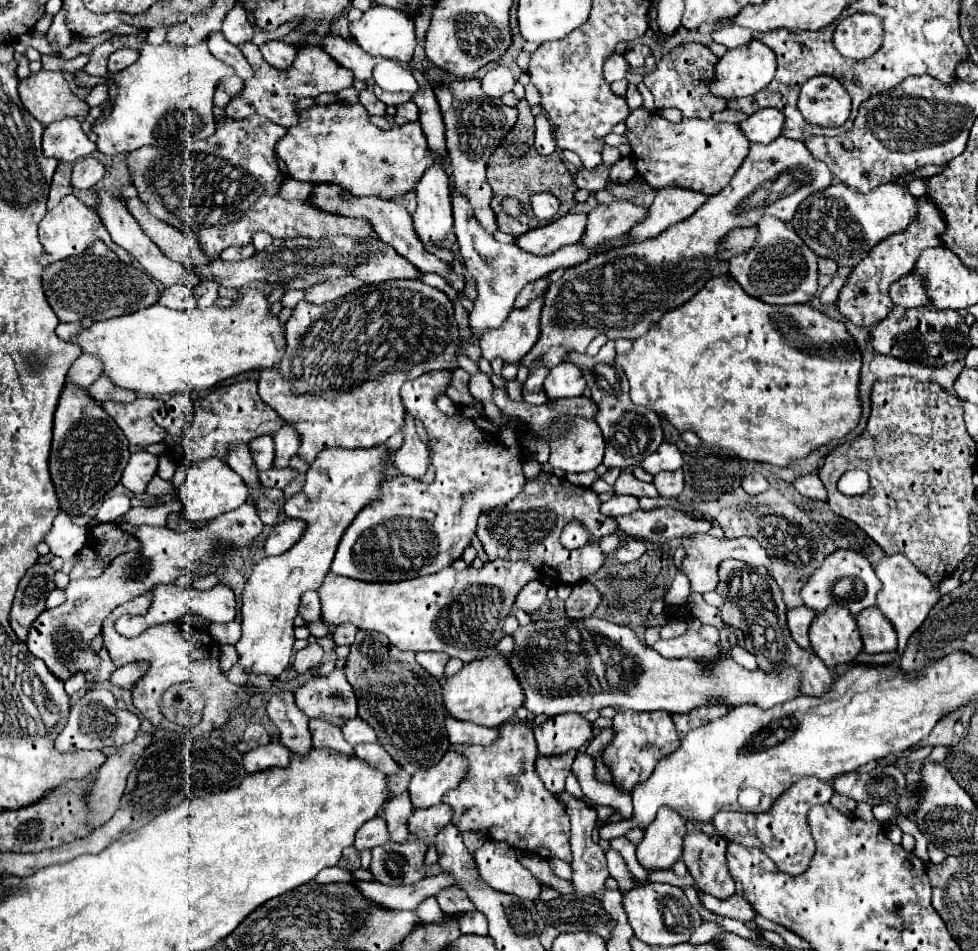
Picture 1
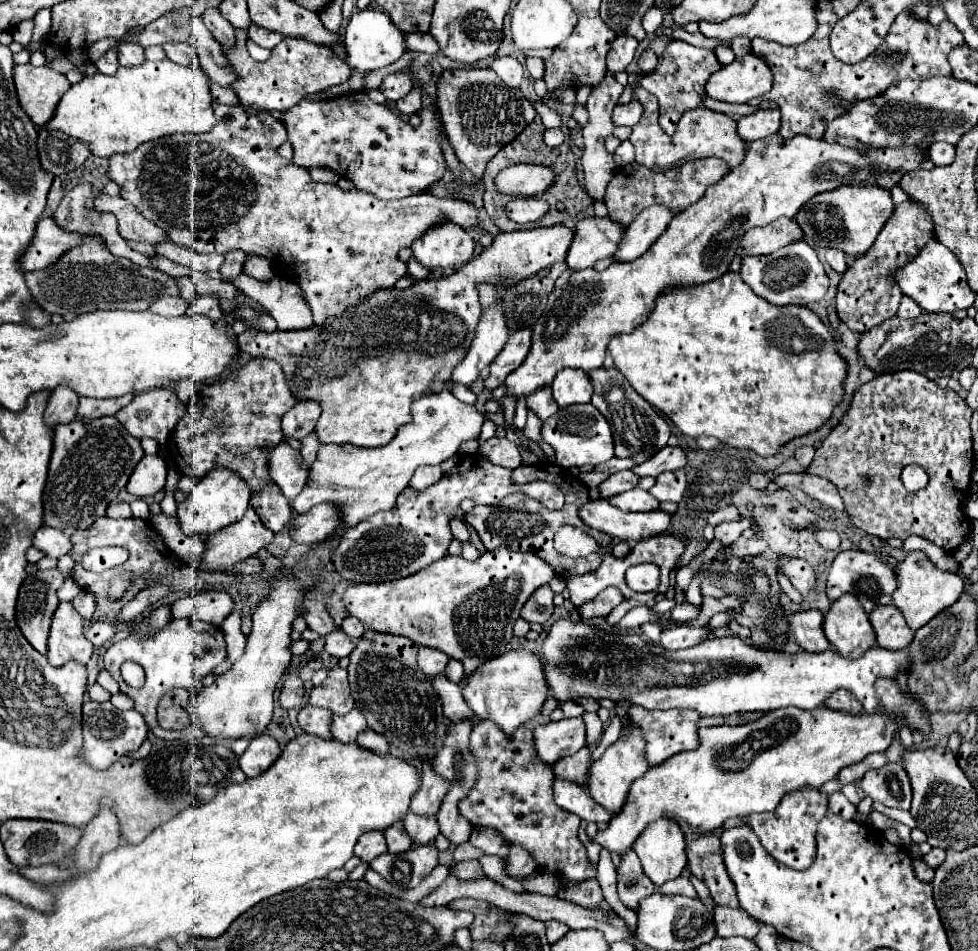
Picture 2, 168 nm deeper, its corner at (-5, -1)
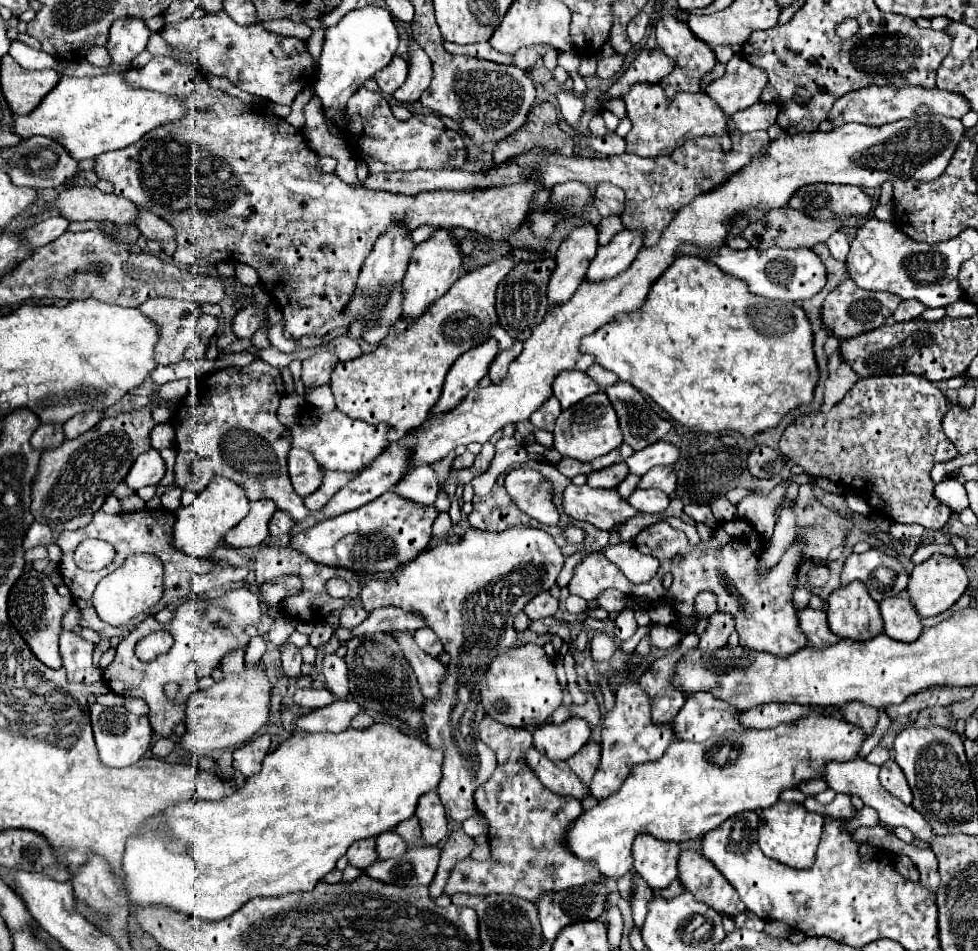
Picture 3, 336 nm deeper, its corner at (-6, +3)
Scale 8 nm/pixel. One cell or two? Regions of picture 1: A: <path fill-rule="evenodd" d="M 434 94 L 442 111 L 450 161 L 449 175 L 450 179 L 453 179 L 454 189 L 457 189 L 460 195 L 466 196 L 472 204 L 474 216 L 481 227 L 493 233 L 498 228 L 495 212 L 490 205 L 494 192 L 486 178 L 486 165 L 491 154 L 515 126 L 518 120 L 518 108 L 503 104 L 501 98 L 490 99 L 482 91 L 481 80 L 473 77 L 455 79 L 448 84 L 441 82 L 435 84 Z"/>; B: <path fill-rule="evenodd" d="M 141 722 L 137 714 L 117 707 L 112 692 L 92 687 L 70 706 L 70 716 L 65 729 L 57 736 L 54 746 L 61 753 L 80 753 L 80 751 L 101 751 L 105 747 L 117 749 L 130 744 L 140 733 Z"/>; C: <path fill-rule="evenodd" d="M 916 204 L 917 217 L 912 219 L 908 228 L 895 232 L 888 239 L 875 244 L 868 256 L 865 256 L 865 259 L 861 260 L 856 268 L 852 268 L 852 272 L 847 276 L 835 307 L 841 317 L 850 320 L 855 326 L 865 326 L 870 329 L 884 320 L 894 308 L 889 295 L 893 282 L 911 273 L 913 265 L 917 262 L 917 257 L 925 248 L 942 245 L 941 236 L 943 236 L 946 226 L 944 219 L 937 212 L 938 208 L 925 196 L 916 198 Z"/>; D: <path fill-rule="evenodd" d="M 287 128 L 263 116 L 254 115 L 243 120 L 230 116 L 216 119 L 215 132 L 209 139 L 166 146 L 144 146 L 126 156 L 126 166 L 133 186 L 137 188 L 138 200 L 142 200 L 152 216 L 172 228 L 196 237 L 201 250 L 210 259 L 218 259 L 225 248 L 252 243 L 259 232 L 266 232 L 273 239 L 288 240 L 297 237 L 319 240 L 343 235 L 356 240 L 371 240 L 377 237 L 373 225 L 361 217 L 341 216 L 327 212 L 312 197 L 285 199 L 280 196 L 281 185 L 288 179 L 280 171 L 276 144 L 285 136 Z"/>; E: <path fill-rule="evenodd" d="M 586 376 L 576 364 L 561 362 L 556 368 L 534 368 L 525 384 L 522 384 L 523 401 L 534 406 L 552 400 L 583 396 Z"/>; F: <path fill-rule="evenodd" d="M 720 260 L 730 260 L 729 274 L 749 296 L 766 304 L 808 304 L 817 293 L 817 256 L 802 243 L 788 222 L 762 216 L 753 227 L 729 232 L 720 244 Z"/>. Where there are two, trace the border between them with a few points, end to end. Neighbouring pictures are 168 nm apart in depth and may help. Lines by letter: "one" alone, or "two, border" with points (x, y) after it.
A: one
B: one
C: one
D: one
E: two, border (550, 370), (542, 383), (542, 388), (549, 401)
F: two, border (756, 226), (757, 237), (753, 245), (744, 253), (729, 259)

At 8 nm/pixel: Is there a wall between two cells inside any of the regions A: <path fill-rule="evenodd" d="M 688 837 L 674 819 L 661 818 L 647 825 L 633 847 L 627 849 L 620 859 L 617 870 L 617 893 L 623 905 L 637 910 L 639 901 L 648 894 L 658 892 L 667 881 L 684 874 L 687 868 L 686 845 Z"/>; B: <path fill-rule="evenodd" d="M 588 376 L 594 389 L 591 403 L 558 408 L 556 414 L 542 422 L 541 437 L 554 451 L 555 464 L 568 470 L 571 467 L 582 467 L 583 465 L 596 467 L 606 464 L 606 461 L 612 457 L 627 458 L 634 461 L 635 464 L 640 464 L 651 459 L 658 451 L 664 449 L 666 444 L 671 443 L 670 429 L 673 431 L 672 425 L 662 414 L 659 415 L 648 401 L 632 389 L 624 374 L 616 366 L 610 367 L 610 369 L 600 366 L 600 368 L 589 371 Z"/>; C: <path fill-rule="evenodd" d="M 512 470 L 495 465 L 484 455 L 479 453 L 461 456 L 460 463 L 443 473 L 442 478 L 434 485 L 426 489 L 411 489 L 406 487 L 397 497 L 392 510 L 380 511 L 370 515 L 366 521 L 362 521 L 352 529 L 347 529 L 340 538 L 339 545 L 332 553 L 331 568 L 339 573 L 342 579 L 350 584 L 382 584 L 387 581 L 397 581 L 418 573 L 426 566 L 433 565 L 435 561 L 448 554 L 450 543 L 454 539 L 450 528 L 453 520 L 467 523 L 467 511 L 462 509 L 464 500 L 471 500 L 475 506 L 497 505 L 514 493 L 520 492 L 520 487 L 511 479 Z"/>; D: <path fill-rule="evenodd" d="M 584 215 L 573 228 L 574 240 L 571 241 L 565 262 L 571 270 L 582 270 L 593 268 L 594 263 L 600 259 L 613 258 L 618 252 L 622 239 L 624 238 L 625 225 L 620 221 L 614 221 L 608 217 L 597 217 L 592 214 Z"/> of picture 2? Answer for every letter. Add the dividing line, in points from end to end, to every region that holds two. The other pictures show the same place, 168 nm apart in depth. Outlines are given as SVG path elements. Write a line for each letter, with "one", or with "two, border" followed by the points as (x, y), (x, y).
A: two, border (630, 848), (639, 859), (641, 869), (645, 875), (657, 888)
B: two, border (591, 401), (591, 404), (609, 424), (615, 456)
C: one
D: one

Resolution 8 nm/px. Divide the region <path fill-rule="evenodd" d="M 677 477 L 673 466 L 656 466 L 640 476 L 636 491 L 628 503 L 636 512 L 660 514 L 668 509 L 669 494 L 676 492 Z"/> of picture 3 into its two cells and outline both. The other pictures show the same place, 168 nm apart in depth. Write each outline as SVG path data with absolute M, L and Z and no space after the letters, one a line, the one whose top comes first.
M656 466L640 476L636 488L659 489L668 494L676 492L677 477L673 466Z
M645 489L636 491L629 496L628 503L636 512L643 514L660 514L668 509L670 499L668 493L659 489Z

